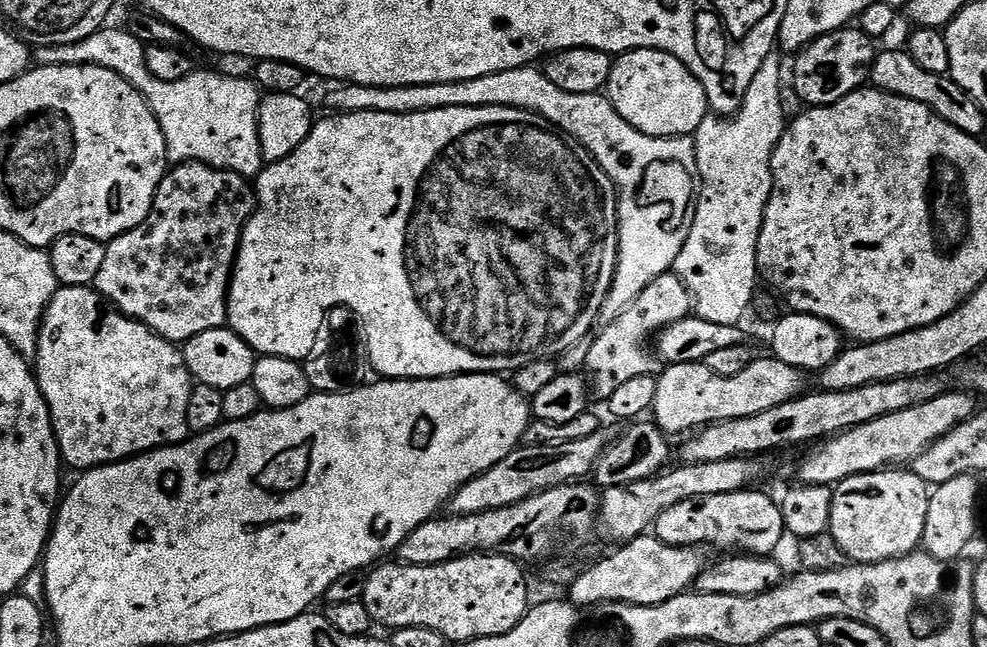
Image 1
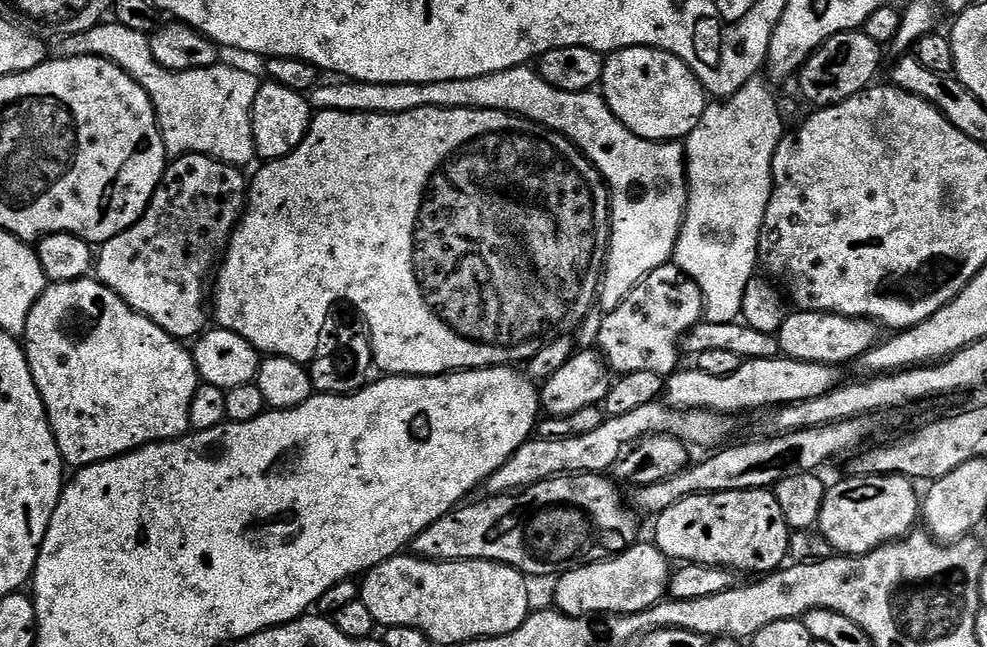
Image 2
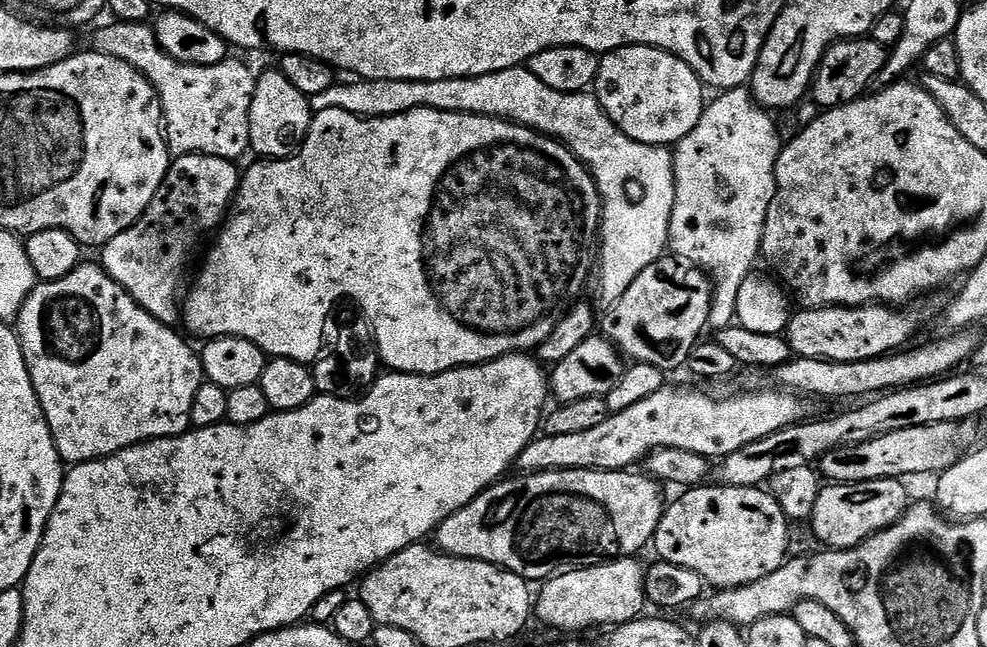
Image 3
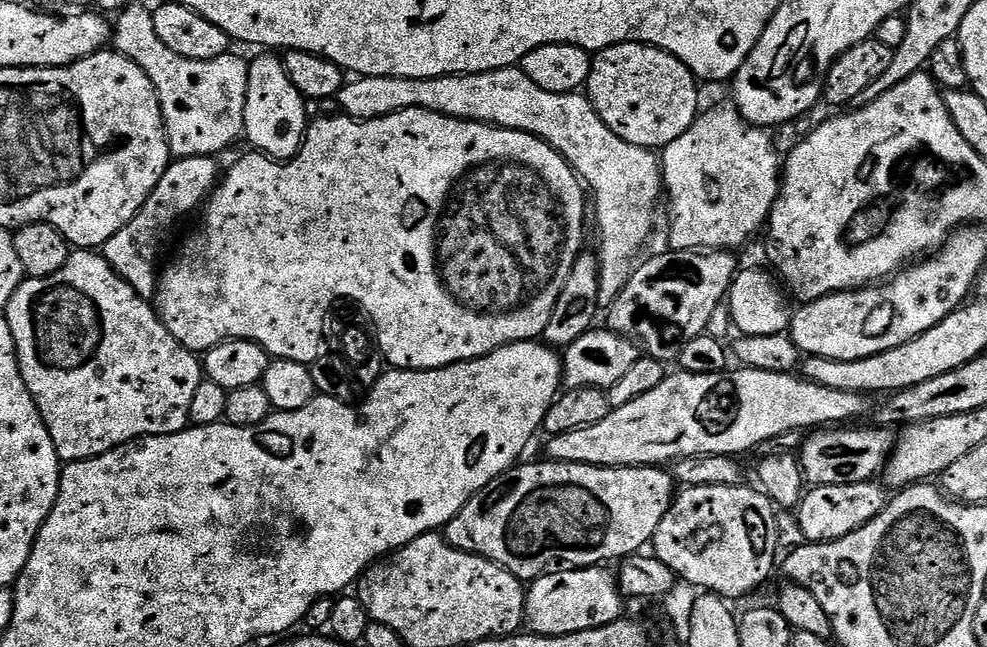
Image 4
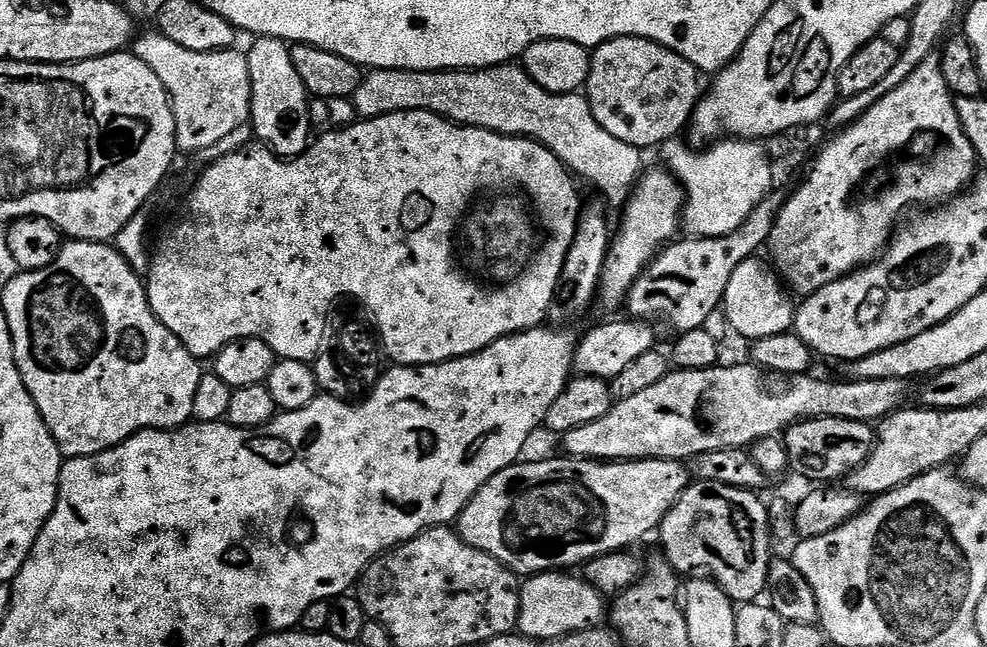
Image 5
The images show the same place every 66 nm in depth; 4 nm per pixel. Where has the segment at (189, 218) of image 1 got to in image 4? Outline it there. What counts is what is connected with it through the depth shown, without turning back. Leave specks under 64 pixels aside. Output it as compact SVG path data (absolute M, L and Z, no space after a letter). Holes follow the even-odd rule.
M182 156L173 159L168 169L158 178L158 186L150 190L150 198L110 238L103 246L102 254L110 262L110 266L123 280L130 282L138 295L145 298L155 297L162 271L160 255L164 252L164 243L172 236L172 231L183 222L187 216L201 211L207 204L212 191L222 176L222 168L216 165L217 161L210 156ZM160 264L160 265L159 265Z

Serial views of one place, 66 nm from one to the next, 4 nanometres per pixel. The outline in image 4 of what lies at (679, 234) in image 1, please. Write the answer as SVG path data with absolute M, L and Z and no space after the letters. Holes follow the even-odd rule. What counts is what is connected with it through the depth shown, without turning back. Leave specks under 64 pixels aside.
M523 67L499 68L489 72L479 72L469 76L439 76L415 80L397 76L361 76L352 78L340 89L339 111L354 120L373 120L379 116L389 116L407 108L425 108L443 116L453 116L459 120L473 120L479 124L492 124L495 128L509 128L519 132L529 132L544 140L566 162L586 185L587 191L596 199L596 224L600 227L600 302L607 306L624 289L630 275L628 263L640 252L640 247L652 232L652 219L656 216L656 203L662 200L662 169L655 151L639 148L614 134L606 122L594 110L587 95L575 92L551 92L542 90L530 78L526 78Z

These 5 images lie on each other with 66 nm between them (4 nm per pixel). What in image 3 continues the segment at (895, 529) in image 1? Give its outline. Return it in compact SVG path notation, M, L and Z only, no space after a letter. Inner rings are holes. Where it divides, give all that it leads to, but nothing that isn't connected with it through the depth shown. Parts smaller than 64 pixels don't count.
M874 479L871 482L829 483L821 487L810 517L810 525L816 537L829 549L848 549L890 527L900 519L910 503L903 484L901 479Z

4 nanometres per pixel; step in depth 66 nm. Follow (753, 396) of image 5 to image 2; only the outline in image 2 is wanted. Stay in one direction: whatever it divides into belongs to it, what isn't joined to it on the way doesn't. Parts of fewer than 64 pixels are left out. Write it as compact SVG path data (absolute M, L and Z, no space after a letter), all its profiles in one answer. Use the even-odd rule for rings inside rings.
M657 402L642 406L631 414L609 416L602 422L602 426L598 426L598 430L590 430L590 434L561 440L530 438L507 462L494 470L494 474L486 482L486 492L488 496L506 496L555 476L607 473L627 445L635 444L637 440L652 436L655 432L664 436L676 436L688 446L697 444L700 448L708 448L704 450L712 450L729 439L727 436L732 432L732 424L728 420L731 419L727 415L718 412L681 410L668 407L667 403Z

